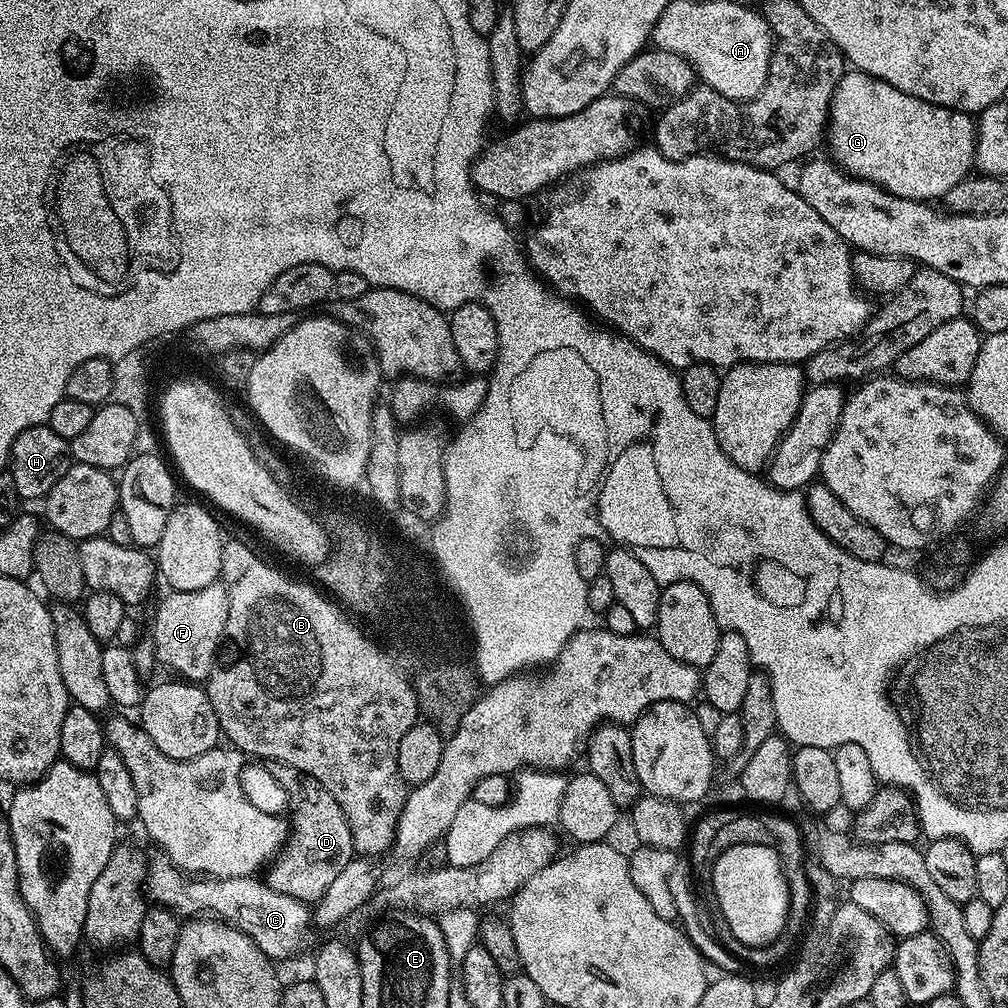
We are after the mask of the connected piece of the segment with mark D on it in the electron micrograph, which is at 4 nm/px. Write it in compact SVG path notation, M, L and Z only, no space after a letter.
M273 763L271 768L273 778L278 783L285 784L289 794L292 795L292 816L290 815L288 842L267 869L269 872L268 876L266 875L266 882L275 892L290 894L290 898L312 906L317 900L323 898L326 890L330 890L330 882L334 882L334 878L338 878L338 874L342 874L342 870L354 859L350 826L346 822L346 814L342 814L342 806L338 806L334 794L330 794L330 790L322 786L322 782L312 780L310 774L298 768L291 768L289 764Z

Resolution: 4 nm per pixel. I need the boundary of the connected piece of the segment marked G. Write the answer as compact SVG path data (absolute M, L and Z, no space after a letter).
M845 71L834 90L828 119L826 144L832 147L831 159L849 176L868 180L898 198L939 201L950 186L968 179L976 162L976 120L969 113L914 98L865 72Z

